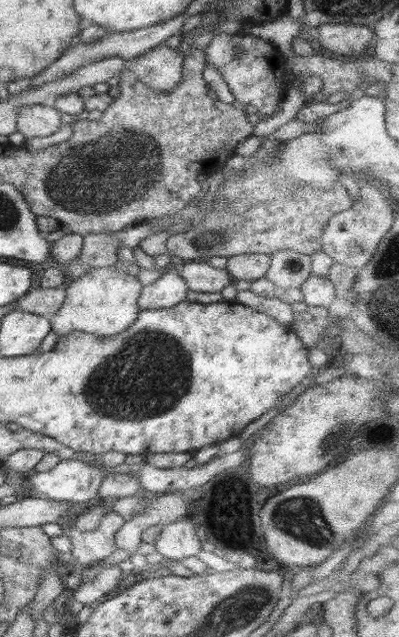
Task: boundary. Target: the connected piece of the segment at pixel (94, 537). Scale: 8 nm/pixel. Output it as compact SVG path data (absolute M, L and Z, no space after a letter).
M110 511L102 516L98 527L90 531L81 531L73 527L66 534L72 541L71 554L78 567L94 567L117 549L116 532L125 524L125 519Z

